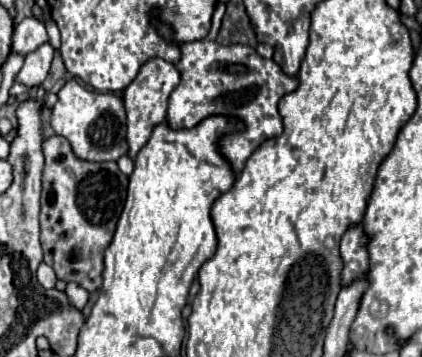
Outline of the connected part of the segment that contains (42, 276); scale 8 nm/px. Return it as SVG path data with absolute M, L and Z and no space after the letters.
M40 264L38 268L38 282L44 286L44 288L52 288L56 284L56 274L54 270L48 266L48 264Z

